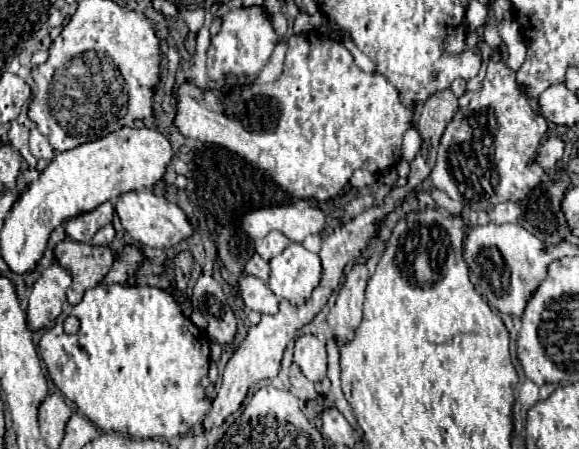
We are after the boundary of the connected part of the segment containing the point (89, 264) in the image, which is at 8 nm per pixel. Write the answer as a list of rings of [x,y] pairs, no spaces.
[[[62,240],[54,248],[54,256],[56,262],[70,272],[72,290],[84,292],[104,280],[116,254],[108,246],[102,248],[74,240]]]

